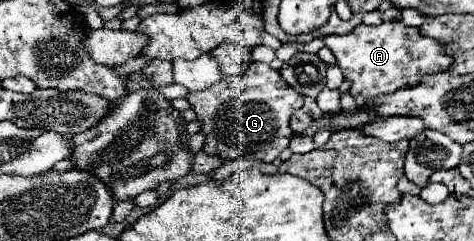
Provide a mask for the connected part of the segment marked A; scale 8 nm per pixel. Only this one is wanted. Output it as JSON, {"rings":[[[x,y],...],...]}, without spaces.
{"rings":[[[401,20],[381,22],[377,26],[359,24],[347,34],[327,34],[323,36],[325,46],[335,54],[343,78],[351,82],[349,94],[355,98],[359,110],[379,94],[389,94],[403,90],[403,86],[415,86],[419,78],[445,72],[455,60],[447,54],[447,44],[435,38],[419,34],[419,28],[405,26]]]}

